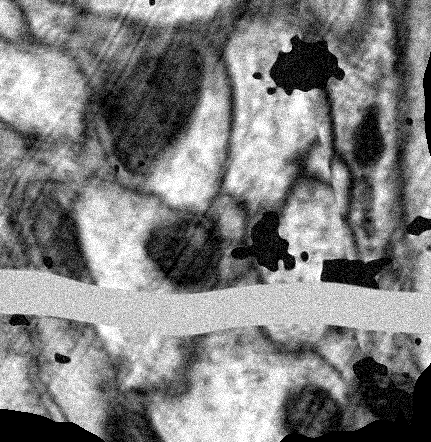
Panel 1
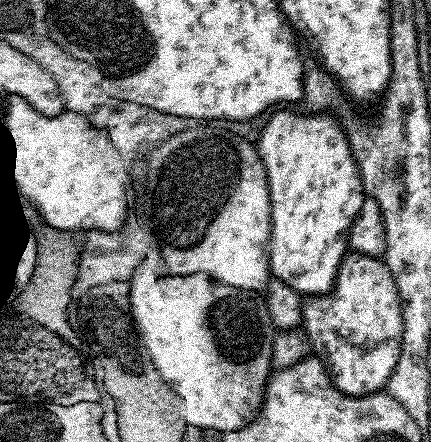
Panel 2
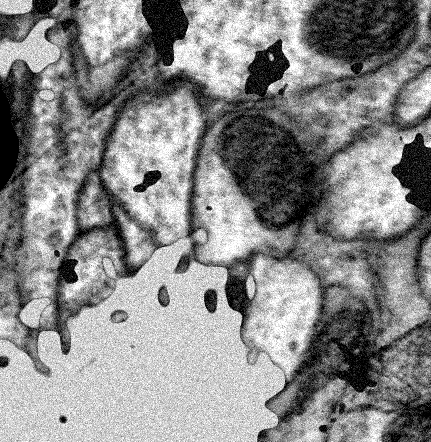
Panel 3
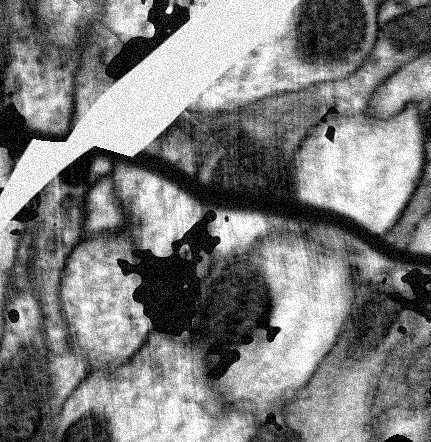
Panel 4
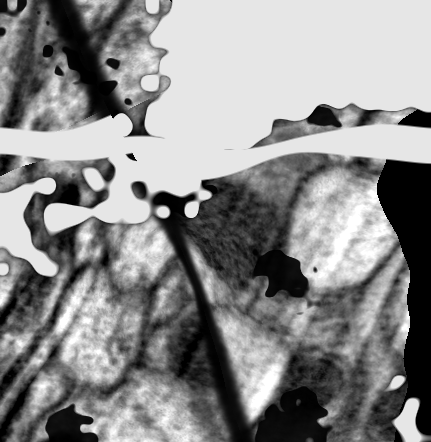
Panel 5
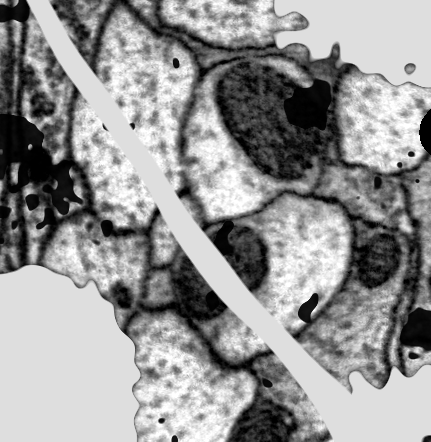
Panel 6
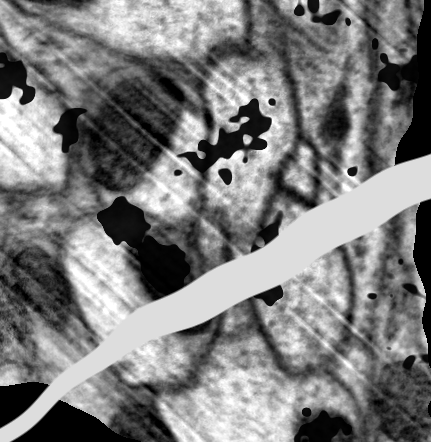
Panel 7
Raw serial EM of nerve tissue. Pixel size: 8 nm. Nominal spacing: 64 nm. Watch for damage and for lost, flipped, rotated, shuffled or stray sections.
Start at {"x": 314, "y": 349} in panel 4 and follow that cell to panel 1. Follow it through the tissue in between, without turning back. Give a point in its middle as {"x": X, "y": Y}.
{"x": 149, "y": 262}

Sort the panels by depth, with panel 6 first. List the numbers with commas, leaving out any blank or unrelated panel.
6, 5, 4, 1, 7, 2, 3

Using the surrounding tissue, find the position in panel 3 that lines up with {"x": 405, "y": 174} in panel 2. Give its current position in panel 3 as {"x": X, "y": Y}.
{"x": 59, "y": 143}

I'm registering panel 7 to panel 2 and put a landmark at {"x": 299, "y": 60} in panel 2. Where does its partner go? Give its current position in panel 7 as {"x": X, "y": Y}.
{"x": 250, "y": 10}

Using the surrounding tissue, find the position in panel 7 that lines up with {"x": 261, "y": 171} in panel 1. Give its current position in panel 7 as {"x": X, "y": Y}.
{"x": 238, "y": 179}

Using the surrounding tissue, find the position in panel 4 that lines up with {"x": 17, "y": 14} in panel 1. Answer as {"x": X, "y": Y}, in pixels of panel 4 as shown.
{"x": 377, "y": 97}

